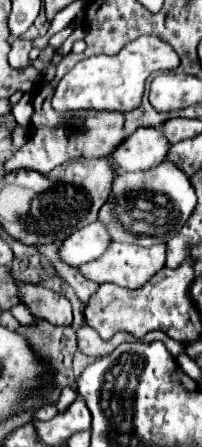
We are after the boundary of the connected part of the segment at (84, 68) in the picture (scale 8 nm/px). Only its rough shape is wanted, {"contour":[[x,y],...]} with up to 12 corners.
{"contour":[[154,36],[80,60],[58,82],[56,112],[130,112],[146,78],[178,68]]}

